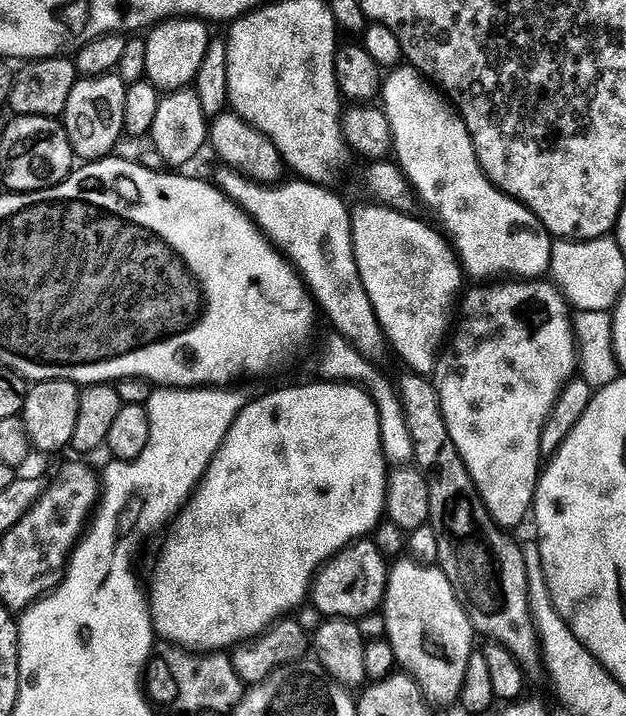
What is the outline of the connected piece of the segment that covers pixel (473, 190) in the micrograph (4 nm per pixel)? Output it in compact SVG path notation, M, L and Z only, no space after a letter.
M397 66L387 73L382 80L382 107L386 118L390 122L390 130L392 131L392 147L394 149L395 163L400 165L400 169L408 175L408 183L416 192L436 211L438 219L444 223L443 231L450 237L451 247L454 249L459 263L465 269L468 268L472 272L476 272L481 268L484 272L517 272L520 278L540 278L549 271L552 263L552 247L548 232L544 229L544 225L540 223L535 214L533 214L525 204L519 204L517 200L501 192L496 188L485 176L480 169L480 164L476 161L475 153L472 151L472 140L468 137L468 131L464 128L464 121L460 119L455 108L451 103L429 81L425 80L415 68L411 66Z

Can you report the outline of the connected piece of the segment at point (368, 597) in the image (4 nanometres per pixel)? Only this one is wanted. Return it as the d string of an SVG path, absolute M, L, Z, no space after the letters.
M361 538L340 549L331 560L327 561L317 571L310 585L311 607L318 609L321 617L343 618L348 622L352 622L352 619L355 621L357 618L373 615L381 607L381 597L384 595L389 571L390 568L386 563L386 557L376 549L375 539Z

